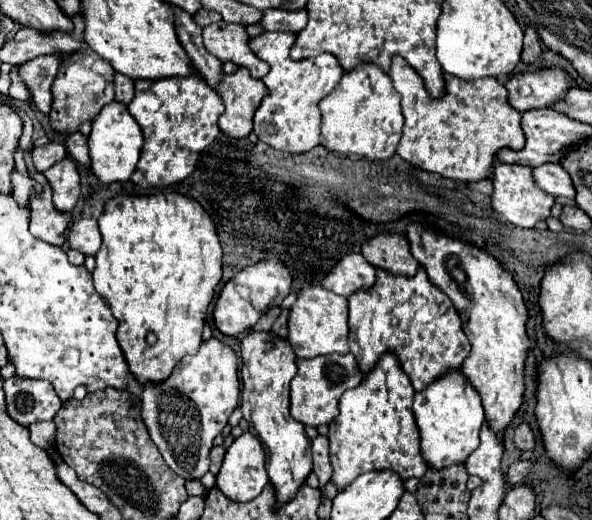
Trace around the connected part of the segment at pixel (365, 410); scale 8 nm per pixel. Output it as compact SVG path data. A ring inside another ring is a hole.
M385 353L361 385L343 395L339 403L341 413L329 423L327 433L333 467L329 481L339 491L369 471L395 471L403 481L425 475L427 463L419 455L419 429L411 411L413 395L409 377L393 353Z

